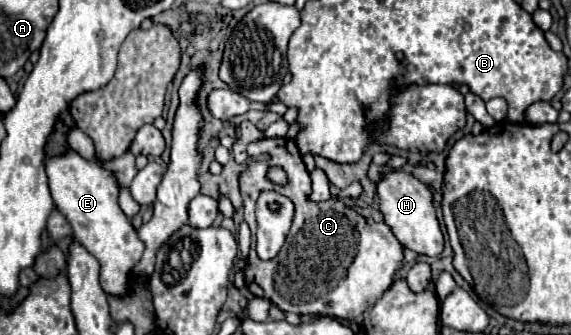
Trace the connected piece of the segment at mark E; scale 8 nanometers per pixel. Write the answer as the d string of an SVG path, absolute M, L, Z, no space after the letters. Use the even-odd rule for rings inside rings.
M69 150L65 156L47 158L47 176L55 206L71 222L75 238L101 264L101 288L109 296L125 296L131 286L131 266L139 262L143 254L143 242L139 240L131 220L119 208L119 186L115 178L95 162L83 160L73 150Z

